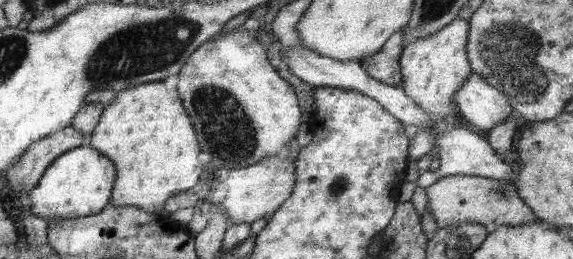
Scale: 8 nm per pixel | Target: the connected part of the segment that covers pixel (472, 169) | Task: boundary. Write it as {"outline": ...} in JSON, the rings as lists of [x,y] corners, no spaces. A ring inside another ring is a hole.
{"outline":[[[459,122],[455,124],[455,128],[450,132],[435,134],[433,151],[440,161],[440,166],[435,172],[427,170],[422,173],[415,181],[418,187],[425,189],[439,178],[447,176],[479,176],[480,178],[509,182],[513,185],[514,176],[516,176],[514,166],[507,165],[495,156],[493,148],[487,143],[483,133],[474,131],[470,127],[464,127]]]}

